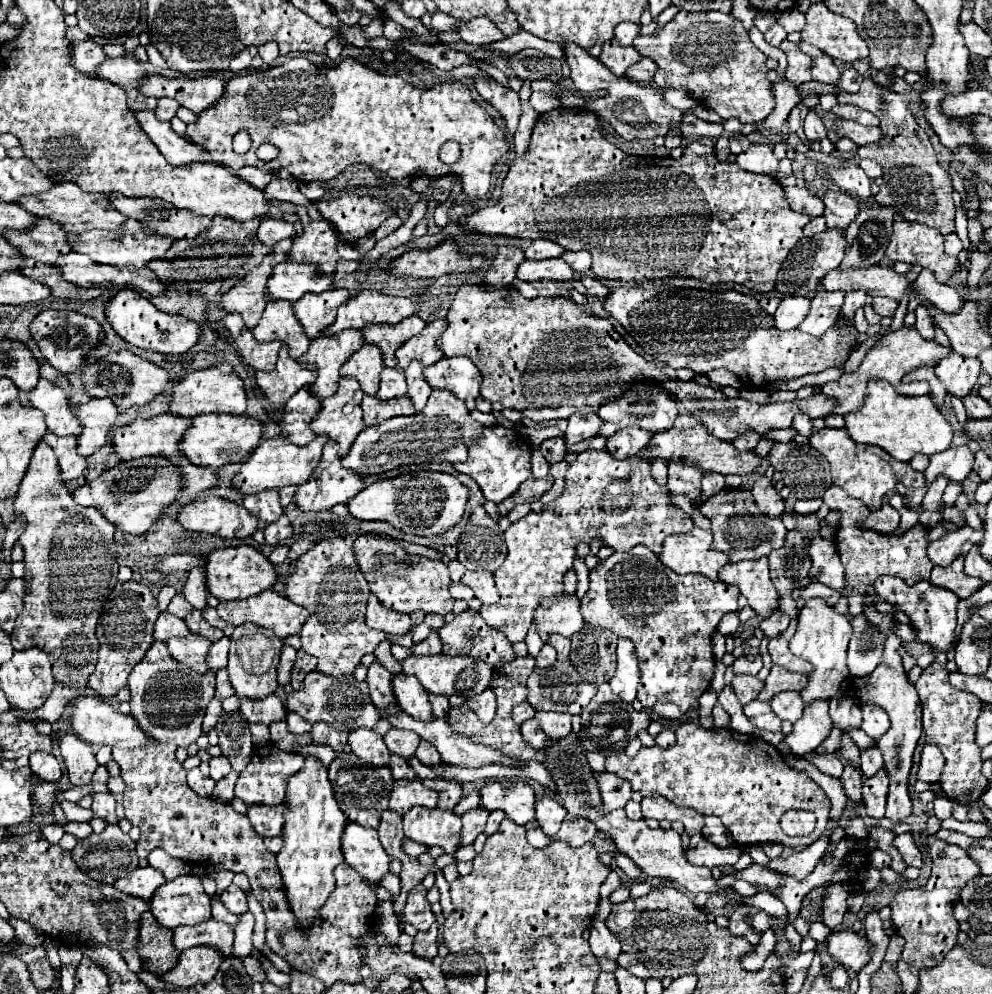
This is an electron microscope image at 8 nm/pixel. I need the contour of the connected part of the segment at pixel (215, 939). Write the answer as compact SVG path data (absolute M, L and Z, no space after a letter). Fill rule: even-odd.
M210 919L196 926L180 926L174 931L174 947L184 951L196 945L210 945L220 949L226 957L232 955L234 931L232 925Z

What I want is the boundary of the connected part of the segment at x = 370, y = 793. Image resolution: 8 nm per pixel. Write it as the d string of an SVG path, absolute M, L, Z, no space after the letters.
M330 765L330 781L340 809L350 821L362 827L378 827L382 811L388 809L390 791L394 785L390 767L350 767L344 771L336 771L336 765Z

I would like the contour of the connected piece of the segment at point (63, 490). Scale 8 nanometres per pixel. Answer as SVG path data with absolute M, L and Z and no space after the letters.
M44 439L38 441L38 447L32 453L14 507L18 517L26 517L26 527L20 537L26 563L26 595L24 609L10 633L12 647L20 651L30 647L46 651L56 681L86 685L98 659L96 623L118 581L114 525L96 509L78 507L78 503L74 503L72 493L60 479L58 459Z

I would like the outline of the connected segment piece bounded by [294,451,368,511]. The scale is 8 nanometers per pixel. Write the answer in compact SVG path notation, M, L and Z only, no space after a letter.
M326 451L310 479L298 487L294 503L304 511L326 511L338 503L348 503L358 495L368 481L356 471L344 469L340 455L326 459Z

